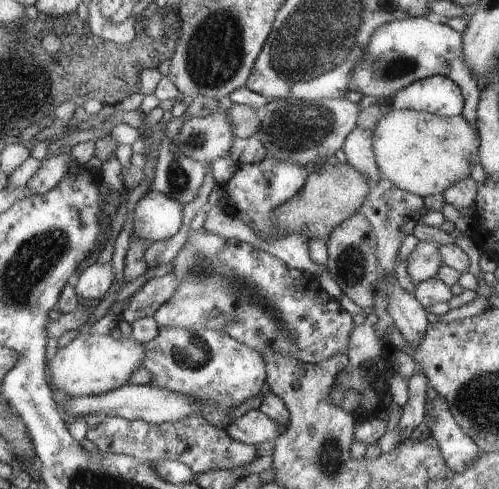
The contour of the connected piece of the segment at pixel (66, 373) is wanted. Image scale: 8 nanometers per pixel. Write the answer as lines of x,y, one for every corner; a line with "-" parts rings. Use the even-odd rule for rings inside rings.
79,334
68,344
56,350
48,362
50,390
61,391
70,397
82,397
111,392
125,386
132,372
142,367
144,346
136,340
114,338
111,335

